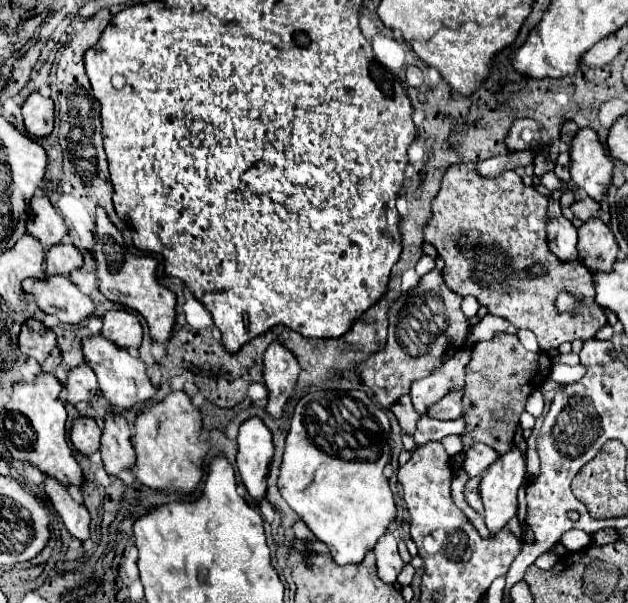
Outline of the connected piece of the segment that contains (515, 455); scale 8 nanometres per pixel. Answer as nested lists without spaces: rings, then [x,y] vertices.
[[[513,448],[499,456],[481,476],[479,494],[485,504],[485,524],[489,532],[499,532],[517,510],[517,490],[525,478],[525,454]]]

